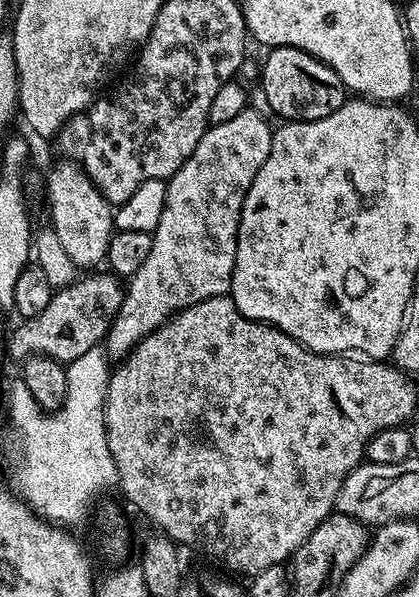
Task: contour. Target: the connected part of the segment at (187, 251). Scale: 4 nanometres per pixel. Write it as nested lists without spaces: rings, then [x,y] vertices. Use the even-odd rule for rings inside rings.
[[[247,109],[241,111],[237,117],[232,117],[232,121],[224,121],[224,125],[207,126],[192,157],[188,157],[188,161],[184,161],[184,165],[180,165],[180,169],[176,169],[176,173],[166,180],[164,213],[160,217],[160,225],[152,233],[154,240],[148,253],[148,261],[140,265],[135,275],[129,276],[118,316],[112,320],[106,333],[104,350],[111,360],[125,359],[137,343],[151,335],[157,327],[167,323],[178,312],[205,299],[230,295],[244,197],[248,197],[248,189],[252,189],[252,181],[256,181],[260,165],[268,161],[272,145],[272,127],[266,123],[269,123],[267,116]]]

